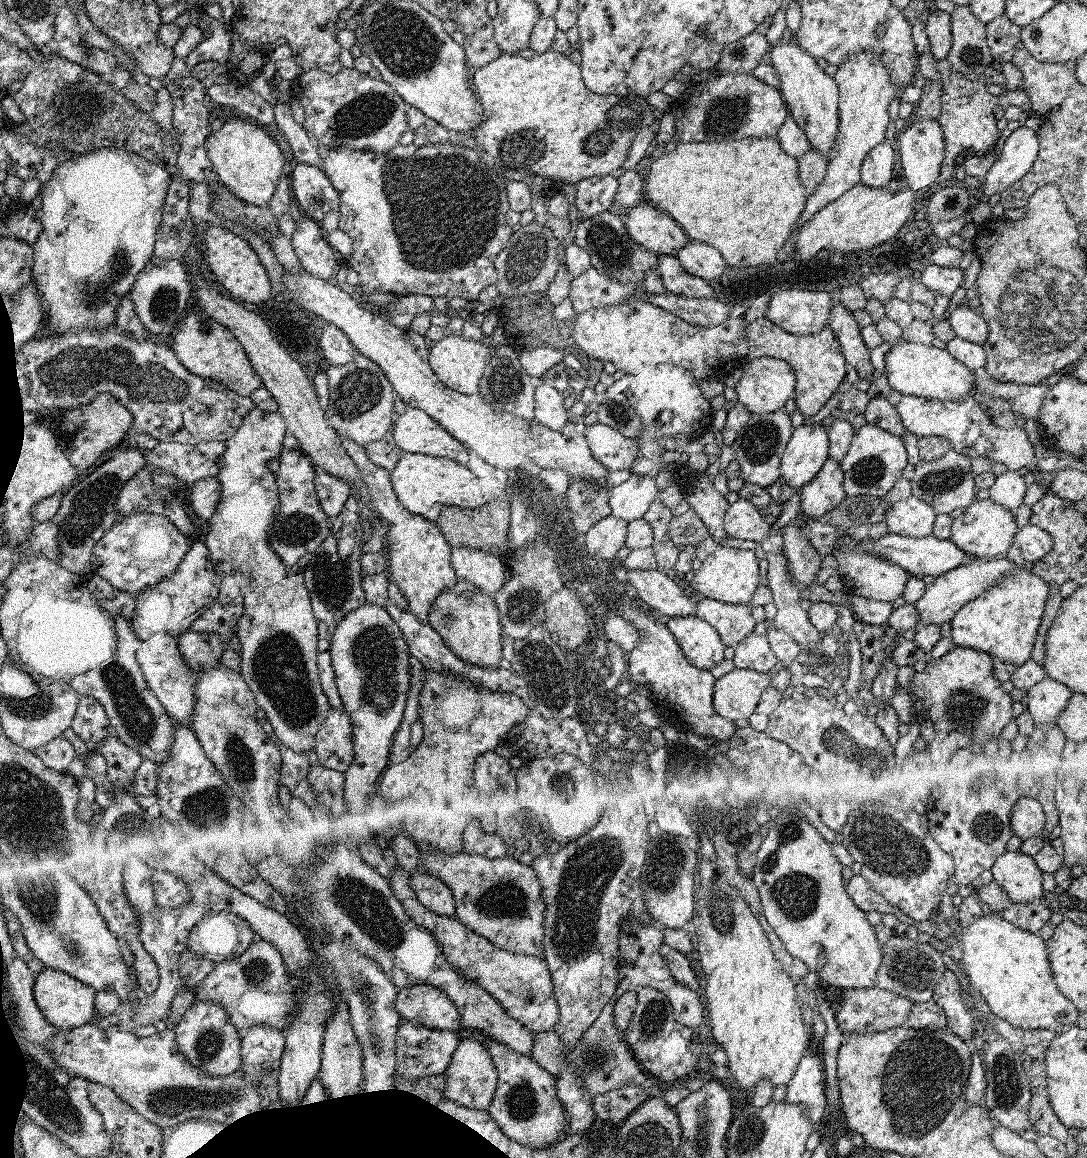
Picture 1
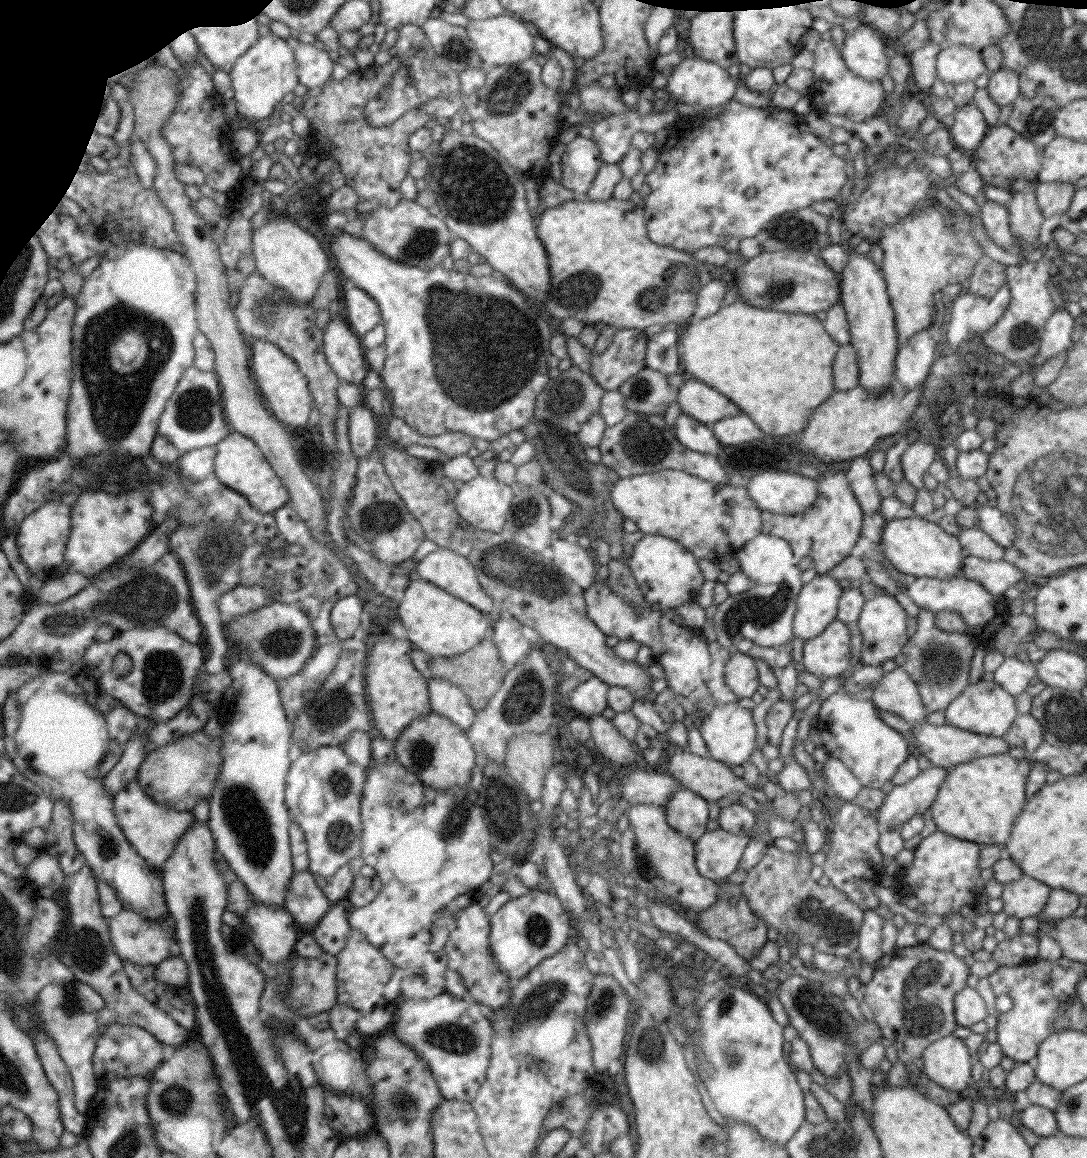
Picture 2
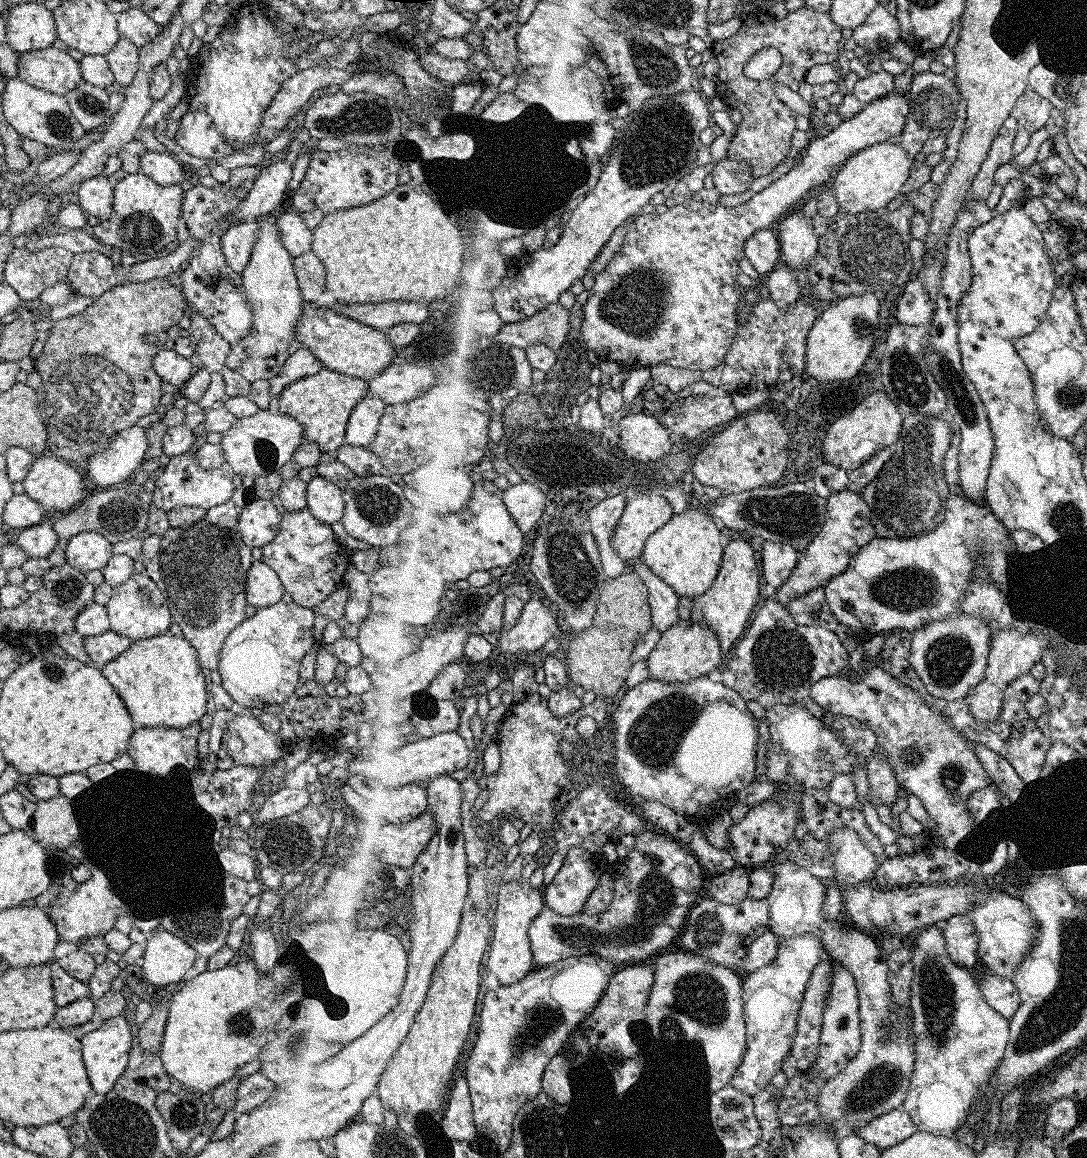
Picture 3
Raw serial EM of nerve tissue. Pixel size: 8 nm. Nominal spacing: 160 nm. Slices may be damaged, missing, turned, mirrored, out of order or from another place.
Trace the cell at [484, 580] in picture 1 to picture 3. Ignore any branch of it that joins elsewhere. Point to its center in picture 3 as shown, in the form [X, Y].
[662, 603]

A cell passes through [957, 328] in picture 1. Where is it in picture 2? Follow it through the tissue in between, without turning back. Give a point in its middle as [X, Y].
[993, 521]

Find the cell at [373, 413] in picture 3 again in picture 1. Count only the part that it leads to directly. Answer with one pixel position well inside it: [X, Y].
[767, 384]

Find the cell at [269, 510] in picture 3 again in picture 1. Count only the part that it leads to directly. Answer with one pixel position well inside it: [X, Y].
[877, 459]

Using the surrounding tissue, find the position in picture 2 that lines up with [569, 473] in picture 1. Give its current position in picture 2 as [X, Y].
[558, 635]

